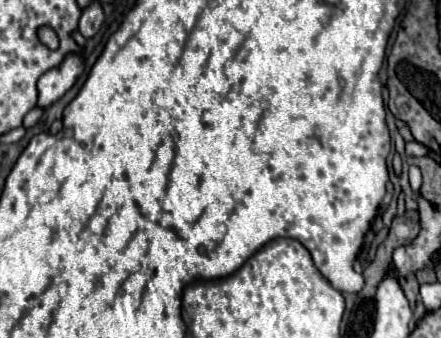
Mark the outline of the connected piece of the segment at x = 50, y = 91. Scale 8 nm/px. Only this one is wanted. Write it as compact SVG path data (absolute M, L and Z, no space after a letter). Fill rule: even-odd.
M67 53L67 57L57 65L55 69L49 69L43 73L43 77L37 83L39 93L39 107L47 109L51 103L59 101L77 81L77 77L83 73L83 59L79 53Z

